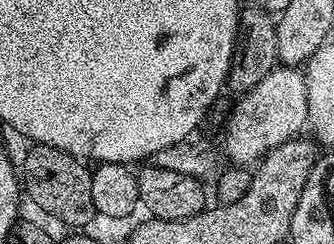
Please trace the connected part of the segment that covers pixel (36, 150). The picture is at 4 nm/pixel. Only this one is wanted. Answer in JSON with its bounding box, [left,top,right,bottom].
[22,145,97,228]

